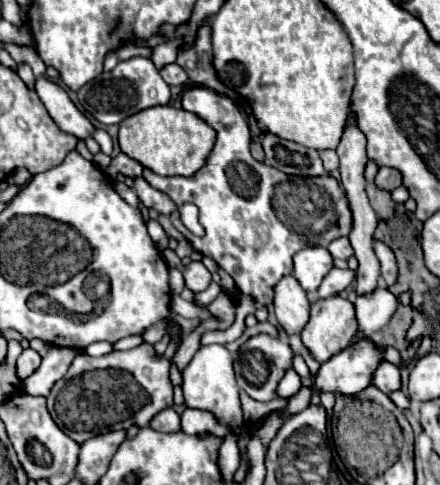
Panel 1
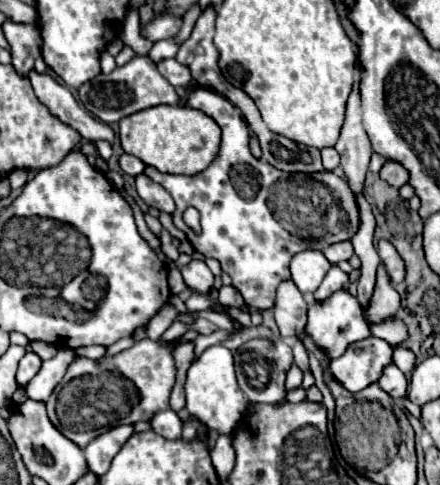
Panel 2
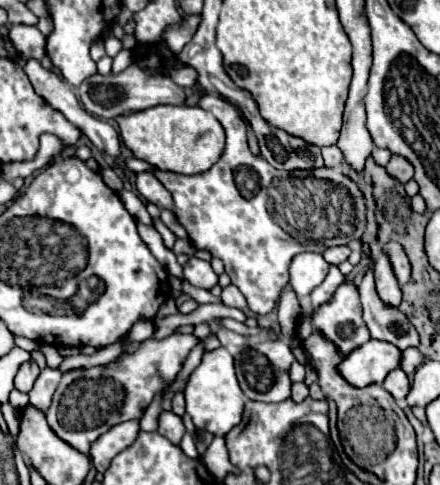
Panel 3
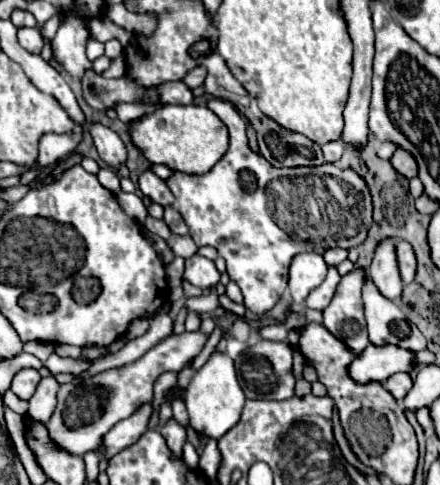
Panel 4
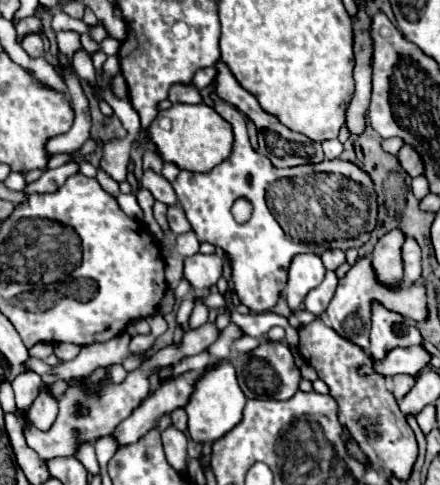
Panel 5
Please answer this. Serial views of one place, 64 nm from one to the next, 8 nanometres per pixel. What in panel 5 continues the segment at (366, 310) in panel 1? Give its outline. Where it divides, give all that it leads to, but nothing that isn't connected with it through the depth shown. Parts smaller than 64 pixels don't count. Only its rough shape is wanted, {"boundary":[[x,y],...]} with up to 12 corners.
{"boundary":[[400,228],[384,234],[374,252],[372,266],[382,284],[402,284]]}

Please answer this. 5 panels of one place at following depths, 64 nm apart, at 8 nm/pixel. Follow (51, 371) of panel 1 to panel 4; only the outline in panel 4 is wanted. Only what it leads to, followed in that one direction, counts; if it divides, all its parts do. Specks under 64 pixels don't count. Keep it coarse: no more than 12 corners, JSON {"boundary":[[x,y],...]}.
{"boundary":[[42,378],[32,400],[28,418],[48,424],[56,408],[58,382]]}

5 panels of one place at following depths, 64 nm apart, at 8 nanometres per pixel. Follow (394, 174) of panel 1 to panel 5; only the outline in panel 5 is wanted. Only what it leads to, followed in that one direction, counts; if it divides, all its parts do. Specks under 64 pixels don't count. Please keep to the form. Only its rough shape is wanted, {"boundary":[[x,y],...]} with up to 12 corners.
{"boundary":[[404,144],[398,158],[410,176],[424,174],[422,158]]}

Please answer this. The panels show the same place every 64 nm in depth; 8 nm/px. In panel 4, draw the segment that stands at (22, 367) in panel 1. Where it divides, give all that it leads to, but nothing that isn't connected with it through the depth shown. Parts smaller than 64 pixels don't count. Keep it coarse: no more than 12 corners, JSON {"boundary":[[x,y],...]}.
{"boundary":[[24,368],[14,376],[10,390],[30,400],[40,378],[38,370]]}

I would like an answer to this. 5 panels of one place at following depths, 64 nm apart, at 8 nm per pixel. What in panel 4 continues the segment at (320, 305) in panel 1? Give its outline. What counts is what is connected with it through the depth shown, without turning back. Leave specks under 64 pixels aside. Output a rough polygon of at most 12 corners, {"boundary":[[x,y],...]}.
{"boundary":[[366,274],[342,276],[322,324],[358,354],[368,346]]}

